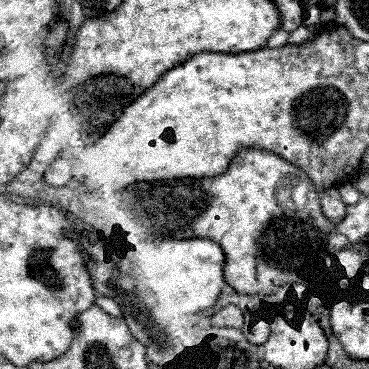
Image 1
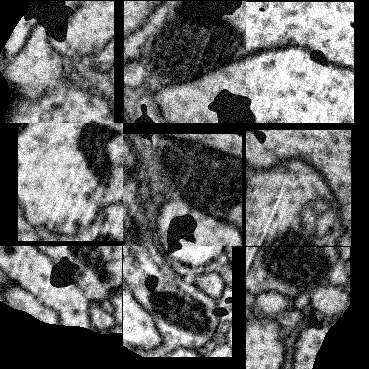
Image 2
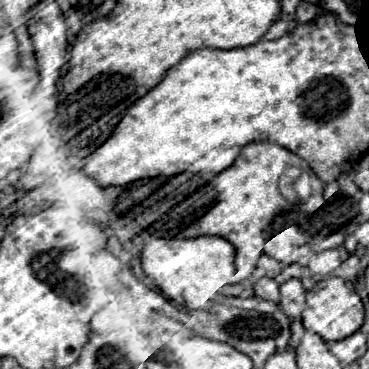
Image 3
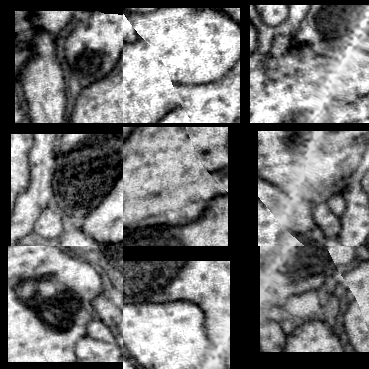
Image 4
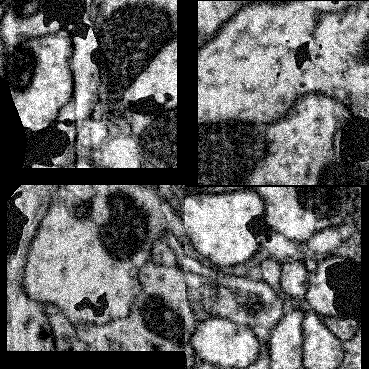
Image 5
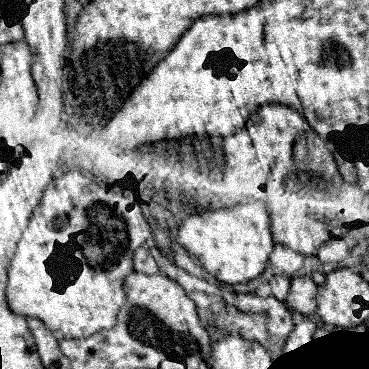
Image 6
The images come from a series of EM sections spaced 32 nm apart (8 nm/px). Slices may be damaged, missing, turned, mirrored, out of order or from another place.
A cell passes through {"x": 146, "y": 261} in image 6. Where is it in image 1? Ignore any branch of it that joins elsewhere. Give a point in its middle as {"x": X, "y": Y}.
{"x": 107, "y": 304}

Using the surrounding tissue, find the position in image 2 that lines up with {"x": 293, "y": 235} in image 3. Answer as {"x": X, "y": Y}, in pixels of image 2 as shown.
{"x": 256, "y": 264}

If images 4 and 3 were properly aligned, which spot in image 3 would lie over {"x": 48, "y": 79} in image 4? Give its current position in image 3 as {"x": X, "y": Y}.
{"x": 50, "y": 19}

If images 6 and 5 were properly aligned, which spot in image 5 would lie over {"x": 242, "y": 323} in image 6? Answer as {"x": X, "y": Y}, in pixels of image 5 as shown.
{"x": 233, "y": 306}

